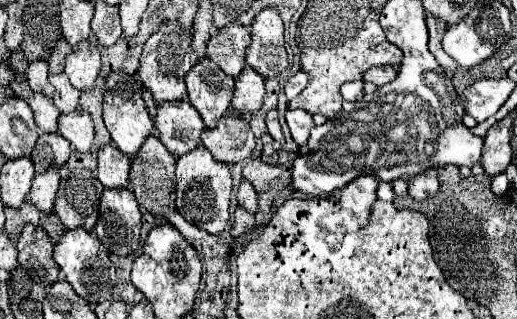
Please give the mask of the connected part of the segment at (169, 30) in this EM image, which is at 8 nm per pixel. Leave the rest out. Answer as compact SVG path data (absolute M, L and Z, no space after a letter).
M171 20L159 26L149 40L143 44L141 52L141 68L139 76L141 82L147 90L153 92L155 102L173 102L173 100L183 100L187 98L187 88L185 88L185 74L189 72L191 64L191 30L183 28L179 22Z

